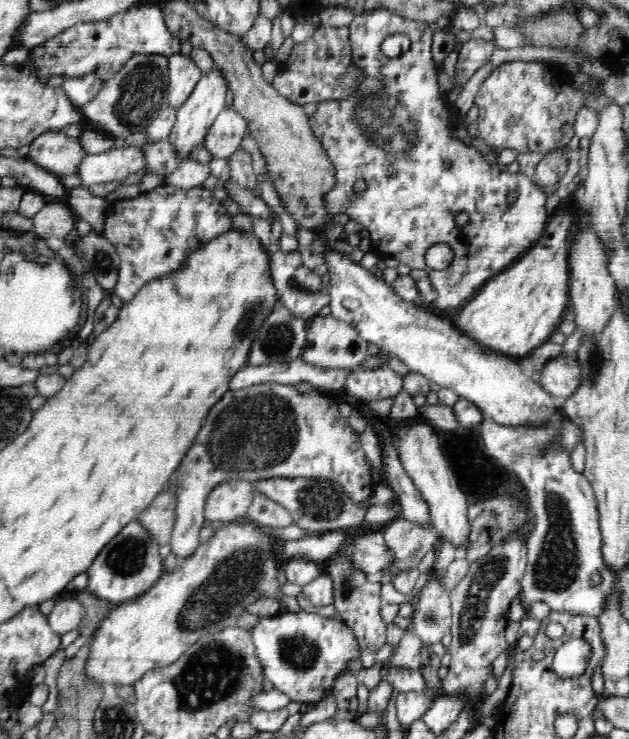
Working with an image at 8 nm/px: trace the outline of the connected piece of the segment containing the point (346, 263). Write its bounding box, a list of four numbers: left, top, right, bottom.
[325,250,560,426]

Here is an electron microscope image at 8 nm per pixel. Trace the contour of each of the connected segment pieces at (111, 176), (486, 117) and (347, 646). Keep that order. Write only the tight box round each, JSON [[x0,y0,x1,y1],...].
[[77,147,146,186],[474,61,585,153],[250,609,360,703]]

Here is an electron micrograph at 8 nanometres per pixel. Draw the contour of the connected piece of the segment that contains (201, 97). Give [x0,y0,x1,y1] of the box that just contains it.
[167,64,228,161]

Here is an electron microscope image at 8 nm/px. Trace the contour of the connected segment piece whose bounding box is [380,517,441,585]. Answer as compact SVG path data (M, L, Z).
M403 517L388 522L380 531L384 533L386 545L394 552L392 562L384 568L381 585L389 582L391 575L396 578L408 569L416 569L424 555L441 540L441 534L431 523L423 526Z

